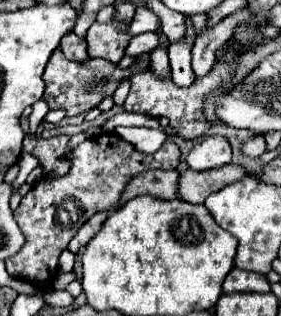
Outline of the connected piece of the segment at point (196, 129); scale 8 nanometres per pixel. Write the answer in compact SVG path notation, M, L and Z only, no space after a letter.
M229 54L223 60L215 62L215 68L203 76L203 78L195 78L195 82L189 88L177 88L173 84L173 80L159 80L151 70L141 70L131 78L131 92L125 100L125 112L139 112L139 114L147 114L153 118L169 118L171 128L175 130L175 134L183 140L195 140L201 138L211 126L205 122L203 118L203 98L221 88L223 84L227 84L235 72L235 62L237 62L239 54Z

